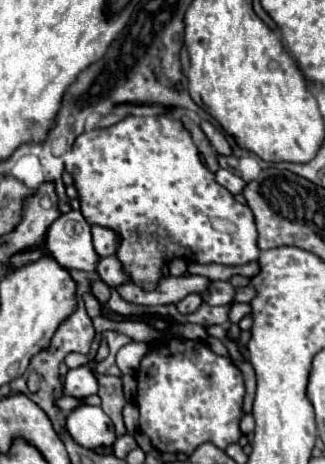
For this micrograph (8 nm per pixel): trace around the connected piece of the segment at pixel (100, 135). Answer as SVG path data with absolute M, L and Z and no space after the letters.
M168 115L124 117L106 129L94 129L78 135L72 149L64 155L66 171L72 175L80 197L80 211L90 225L112 229L118 237L116 257L130 277L130 283L152 291L158 287L162 267L180 257L190 263L246 265L258 259L258 231L250 207L238 203L234 195L216 183L214 173L206 169L200 153L180 119Z

